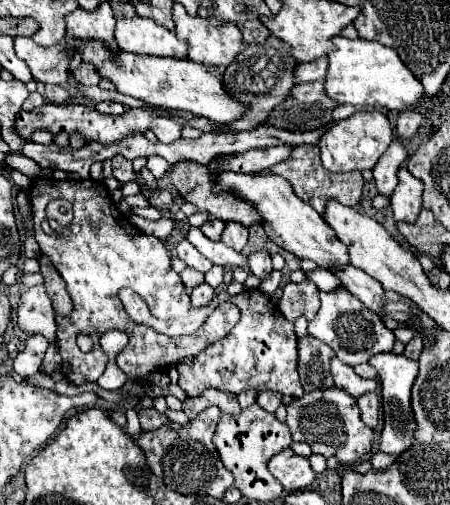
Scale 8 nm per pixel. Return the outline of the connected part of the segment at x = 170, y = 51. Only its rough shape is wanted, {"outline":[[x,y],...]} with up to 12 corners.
{"outline":[[152,18],[116,22],[122,50],[188,56],[188,44]]}

